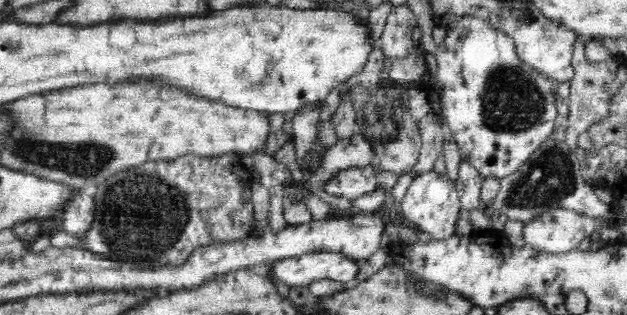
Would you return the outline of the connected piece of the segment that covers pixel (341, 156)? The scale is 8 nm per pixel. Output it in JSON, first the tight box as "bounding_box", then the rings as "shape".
{"bounding_box":[309,134,375,187],"shape":[[[354,134],[346,139],[338,138],[336,143],[326,150],[321,166],[309,179],[309,185],[322,187],[330,177],[334,177],[334,173],[354,167],[354,165],[366,166],[370,161],[375,160],[372,145],[364,135]]]}

